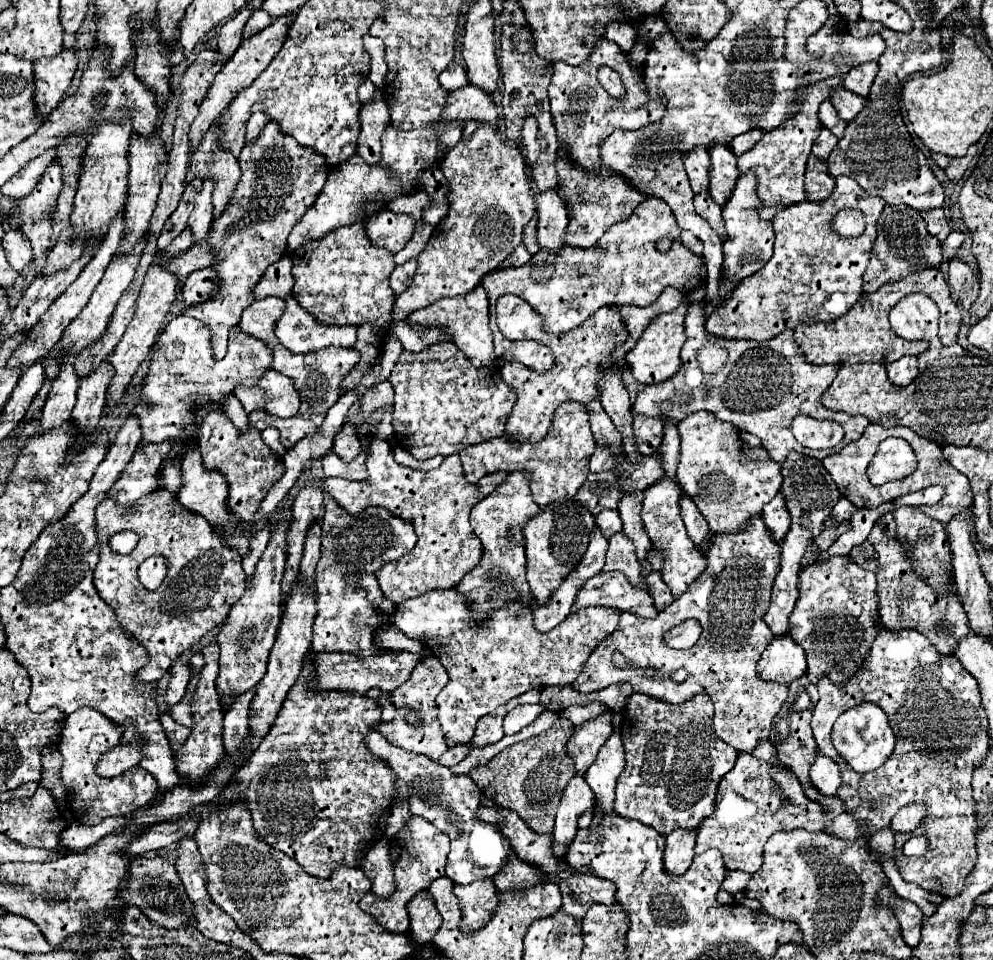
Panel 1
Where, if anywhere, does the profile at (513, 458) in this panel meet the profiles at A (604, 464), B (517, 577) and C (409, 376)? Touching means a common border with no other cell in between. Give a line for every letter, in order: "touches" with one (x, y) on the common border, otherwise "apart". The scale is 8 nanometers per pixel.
A: touches (589, 458)
B: touches (529, 485)
C: touches (481, 442)

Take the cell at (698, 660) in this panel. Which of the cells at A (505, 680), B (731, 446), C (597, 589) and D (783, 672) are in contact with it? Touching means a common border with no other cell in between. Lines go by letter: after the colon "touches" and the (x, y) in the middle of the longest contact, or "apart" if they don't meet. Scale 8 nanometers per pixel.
A: touches (596, 647)
B: touches (737, 530)
C: touches (640, 616)
D: touches (762, 678)

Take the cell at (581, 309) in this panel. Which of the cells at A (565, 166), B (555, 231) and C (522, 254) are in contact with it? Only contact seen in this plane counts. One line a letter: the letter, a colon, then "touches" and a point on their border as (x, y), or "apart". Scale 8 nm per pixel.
A: touches (606, 229)
B: touches (553, 253)
C: touches (515, 266)

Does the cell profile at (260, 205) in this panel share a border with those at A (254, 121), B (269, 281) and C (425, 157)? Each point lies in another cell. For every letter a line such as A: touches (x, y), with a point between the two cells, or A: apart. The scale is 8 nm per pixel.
A: touches (259, 134)
B: touches (264, 273)
C: touches (305, 212)

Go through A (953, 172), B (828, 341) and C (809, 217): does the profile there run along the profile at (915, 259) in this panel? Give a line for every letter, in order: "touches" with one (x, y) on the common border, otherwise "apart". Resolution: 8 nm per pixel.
A: apart
B: touches (900, 278)
C: touches (872, 248)

